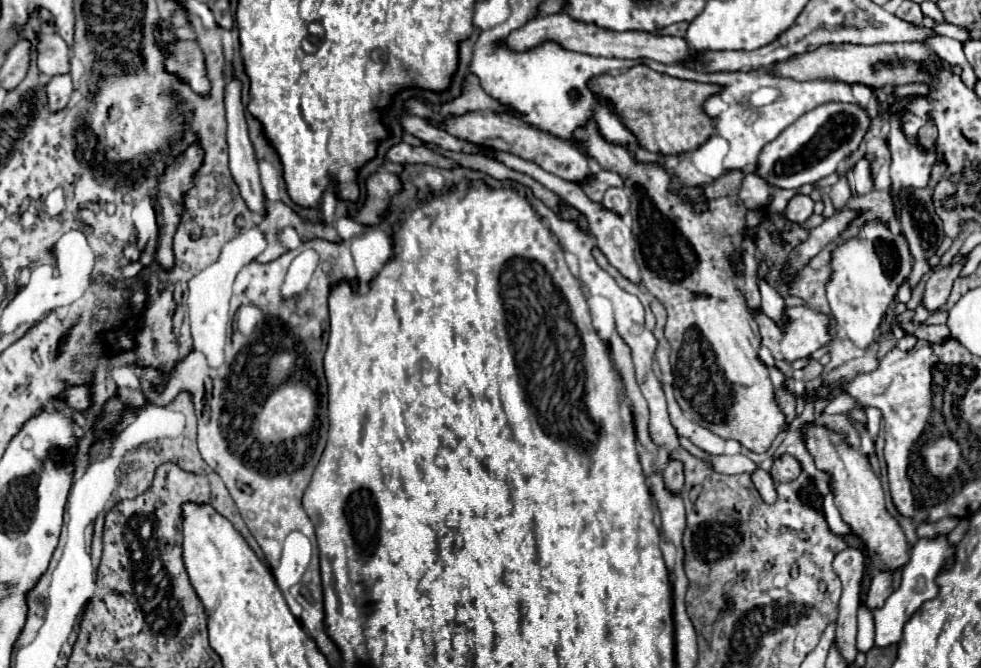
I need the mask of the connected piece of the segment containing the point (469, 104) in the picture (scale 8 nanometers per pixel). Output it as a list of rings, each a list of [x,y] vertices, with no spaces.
[[[469,75],[463,83],[463,95],[453,99],[451,103],[445,103],[443,107],[433,107],[435,111],[441,111],[441,113],[451,113],[451,115],[465,115],[467,111],[473,111],[473,109],[489,109],[489,111],[495,111],[495,113],[509,113],[499,101],[495,101],[493,97],[489,97],[481,85],[479,85],[479,79]]]

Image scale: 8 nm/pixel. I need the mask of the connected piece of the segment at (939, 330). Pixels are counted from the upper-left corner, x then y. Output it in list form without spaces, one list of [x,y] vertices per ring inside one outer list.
[[[927,325],[921,329],[921,337],[931,341],[931,343],[943,343],[945,339],[949,339],[949,329],[945,325]]]

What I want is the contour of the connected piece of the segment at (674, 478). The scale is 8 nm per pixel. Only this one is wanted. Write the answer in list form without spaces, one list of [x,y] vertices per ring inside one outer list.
[[[669,461],[667,469],[663,471],[663,481],[665,481],[665,489],[669,493],[681,493],[683,489],[683,473],[681,473],[681,463],[679,461]]]

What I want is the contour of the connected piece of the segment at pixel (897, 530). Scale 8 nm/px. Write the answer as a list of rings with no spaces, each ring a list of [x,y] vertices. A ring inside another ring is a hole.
[[[807,423],[803,427],[803,443],[811,457],[815,459],[817,469],[829,475],[829,487],[835,495],[835,505],[843,517],[843,521],[859,535],[867,545],[867,555],[877,571],[903,567],[909,559],[907,555],[907,539],[903,529],[899,527],[897,519],[889,515],[885,509],[885,495],[881,489],[881,481],[871,469],[869,457],[859,453],[855,447],[847,443],[843,433],[835,433],[827,427],[819,427],[815,423]]]

